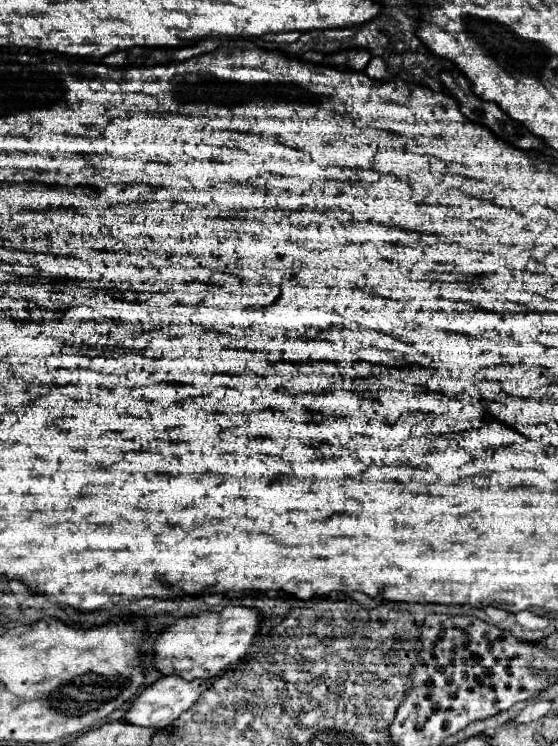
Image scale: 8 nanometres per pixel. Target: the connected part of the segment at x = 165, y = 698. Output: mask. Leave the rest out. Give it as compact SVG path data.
M177 675L161 677L153 685L149 685L141 695L135 697L135 701L131 703L131 707L125 711L125 715L121 719L125 723L131 723L131 725L165 729L167 725L171 725L171 721L175 721L181 713L185 713L205 689L207 689L205 681L183 681Z

